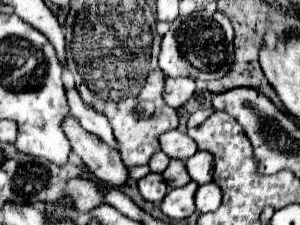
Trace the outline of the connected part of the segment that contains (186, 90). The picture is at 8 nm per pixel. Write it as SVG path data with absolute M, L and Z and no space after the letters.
M167 78L163 100L173 108L181 108L193 96L193 92L195 92L193 78Z

